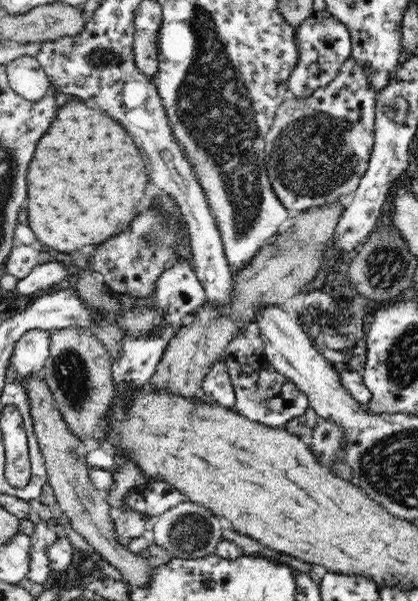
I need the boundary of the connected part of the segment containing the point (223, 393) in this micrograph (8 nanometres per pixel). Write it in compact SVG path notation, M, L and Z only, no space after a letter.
M224 361L213 363L204 378L200 393L209 395L213 402L227 409L234 408L234 386L230 381L229 371Z

